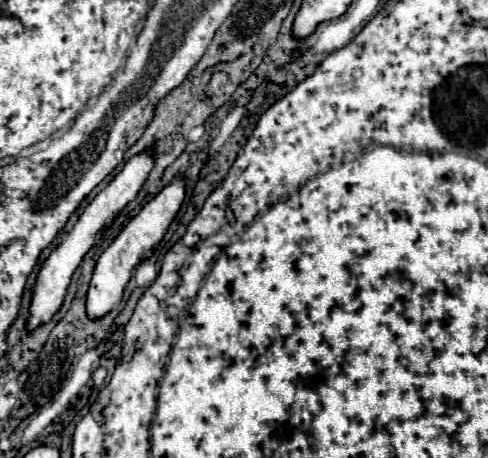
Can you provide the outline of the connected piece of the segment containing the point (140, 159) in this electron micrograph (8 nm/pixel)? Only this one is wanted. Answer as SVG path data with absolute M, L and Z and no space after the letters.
M144 151L144 153L136 155L136 157L132 157L124 165L124 169L106 185L106 189L102 189L92 199L92 203L78 217L76 225L68 231L68 235L64 237L64 241L48 255L48 259L42 263L42 267L38 271L36 283L32 287L32 301L30 301L30 307L28 307L28 321L26 321L26 329L28 331L34 331L36 327L48 323L58 313L58 309L62 307L62 301L66 297L68 285L72 281L72 275L78 269L80 261L90 251L90 247L96 243L96 239L102 233L102 229L108 227L114 221L114 217L126 207L126 203L130 203L138 195L140 187L148 179L148 173L152 171L152 167L154 167L154 159L152 159L152 153L150 151Z

